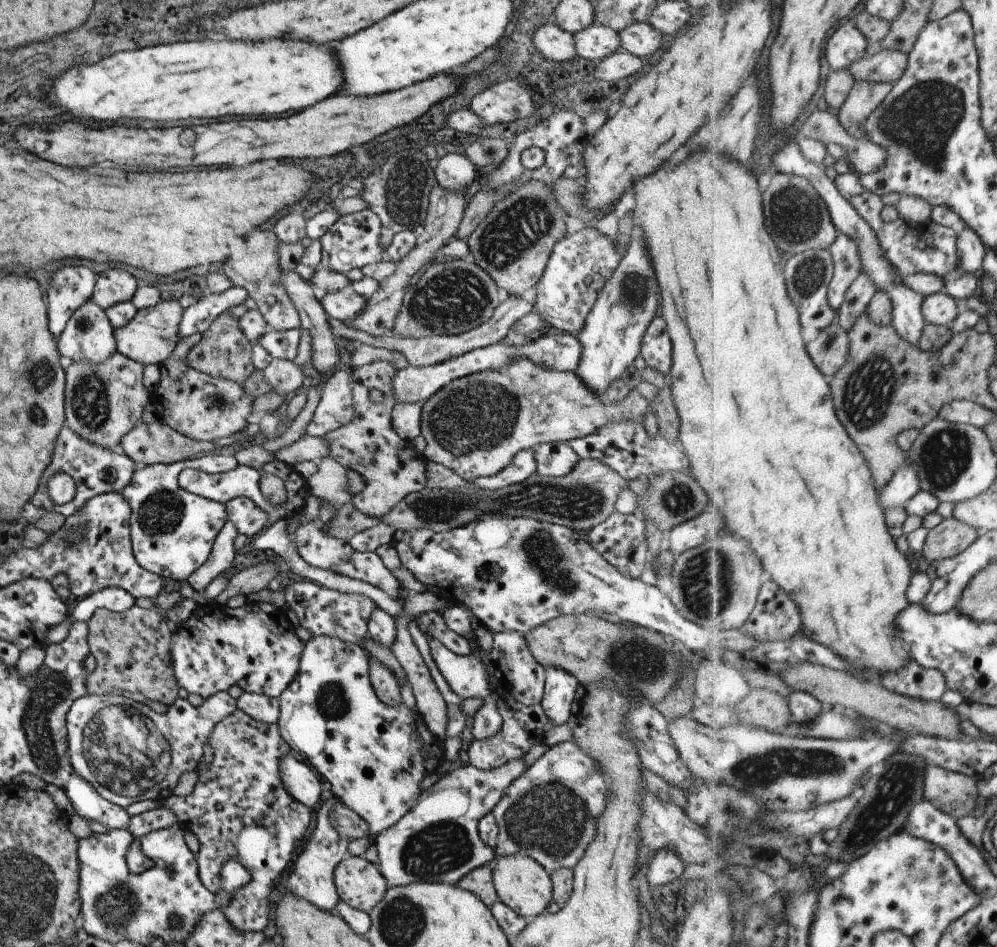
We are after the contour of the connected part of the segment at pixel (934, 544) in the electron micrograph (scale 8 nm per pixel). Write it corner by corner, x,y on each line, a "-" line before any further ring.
954,516
930,531
922,555
930,561
949,559
966,552
981,536
974,525

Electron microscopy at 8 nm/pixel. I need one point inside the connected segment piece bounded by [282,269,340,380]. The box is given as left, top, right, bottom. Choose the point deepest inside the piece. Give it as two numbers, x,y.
325,357

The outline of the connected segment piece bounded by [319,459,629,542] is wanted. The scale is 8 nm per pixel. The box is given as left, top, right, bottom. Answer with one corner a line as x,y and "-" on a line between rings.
578,459
577,464
562,477
544,477
540,474
530,476
525,482
508,485
497,490
476,489
464,486
452,489
426,487
419,492
408,494
398,502
386,516
374,518
359,512
350,502
336,508
334,520
328,524
320,523
319,527
327,537
349,542
352,536
364,532
372,525
390,524
397,530
422,530
430,528
432,532
448,532
454,528
464,527
476,522
482,516
498,514
498,516
526,517
538,521
563,525
581,533
588,532
600,522
607,520
615,513
618,494
629,486
620,474
612,468
594,459

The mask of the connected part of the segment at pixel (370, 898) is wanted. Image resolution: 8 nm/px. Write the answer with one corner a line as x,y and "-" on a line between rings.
351,856
334,868
334,884
339,900
368,914
389,888
376,865
364,857

